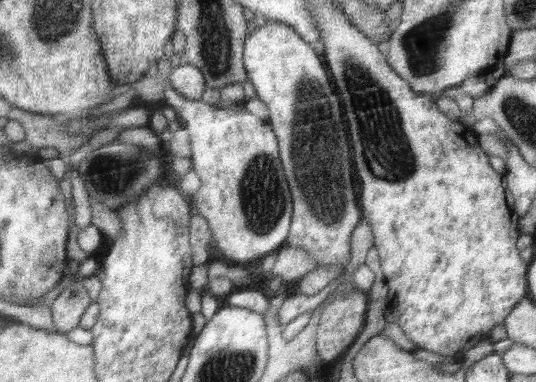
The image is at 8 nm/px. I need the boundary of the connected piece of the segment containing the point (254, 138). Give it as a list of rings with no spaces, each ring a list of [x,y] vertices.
[[[171,82],[166,89],[166,102],[188,125],[193,147],[192,159],[203,181],[202,188],[191,199],[197,214],[208,220],[218,249],[230,259],[244,263],[287,246],[295,217],[295,198],[282,164],[281,143],[271,121],[252,114],[250,110],[216,108],[203,99],[191,100],[179,93]]]

